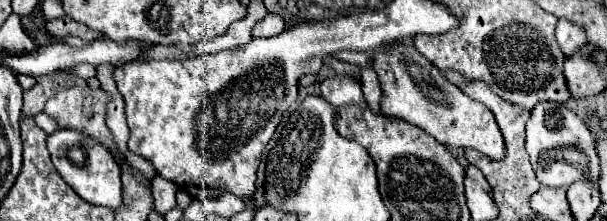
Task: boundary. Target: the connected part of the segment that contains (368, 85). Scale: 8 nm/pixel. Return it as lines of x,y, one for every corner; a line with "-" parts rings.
364,68
361,71
362,91
370,110
380,112
380,97
382,95
378,77
374,76
372,68

